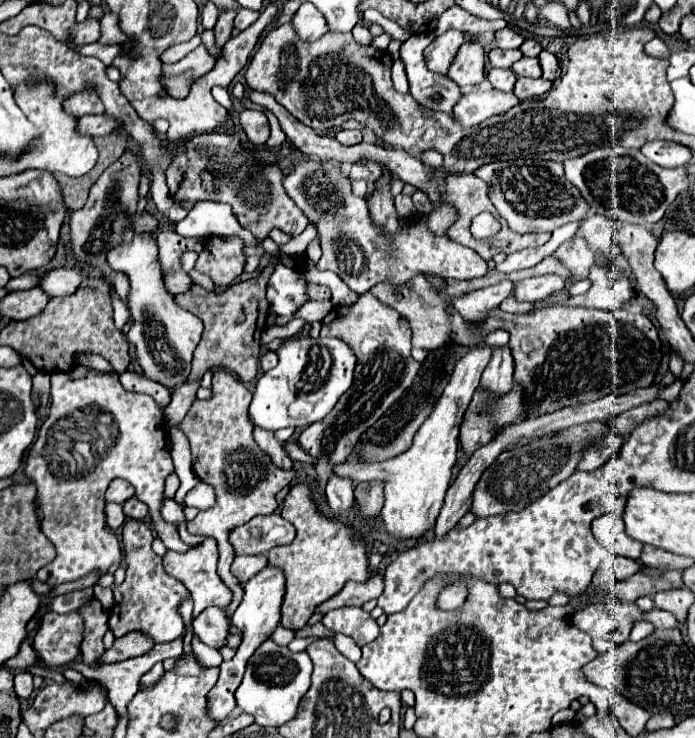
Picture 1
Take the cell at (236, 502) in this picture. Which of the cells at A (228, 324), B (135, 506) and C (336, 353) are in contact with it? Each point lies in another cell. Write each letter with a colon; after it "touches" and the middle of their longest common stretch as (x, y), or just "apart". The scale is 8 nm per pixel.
A: touches (232, 373)
B: apart
C: touches (247, 413)

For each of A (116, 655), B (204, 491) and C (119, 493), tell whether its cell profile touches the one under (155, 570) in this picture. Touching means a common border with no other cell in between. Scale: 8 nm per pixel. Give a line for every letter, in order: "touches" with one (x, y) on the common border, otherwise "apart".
A: touches (138, 630)
B: apart
C: apart

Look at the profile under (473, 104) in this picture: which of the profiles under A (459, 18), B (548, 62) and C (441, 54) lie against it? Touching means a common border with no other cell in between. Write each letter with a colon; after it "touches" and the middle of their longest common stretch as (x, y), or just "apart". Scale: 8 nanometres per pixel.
A: apart
B: apart
C: apart

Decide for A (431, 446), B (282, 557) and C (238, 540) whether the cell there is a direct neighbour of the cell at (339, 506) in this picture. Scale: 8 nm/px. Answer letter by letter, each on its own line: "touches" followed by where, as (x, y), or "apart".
A: touches (345, 477)
B: touches (334, 519)
C: apart

